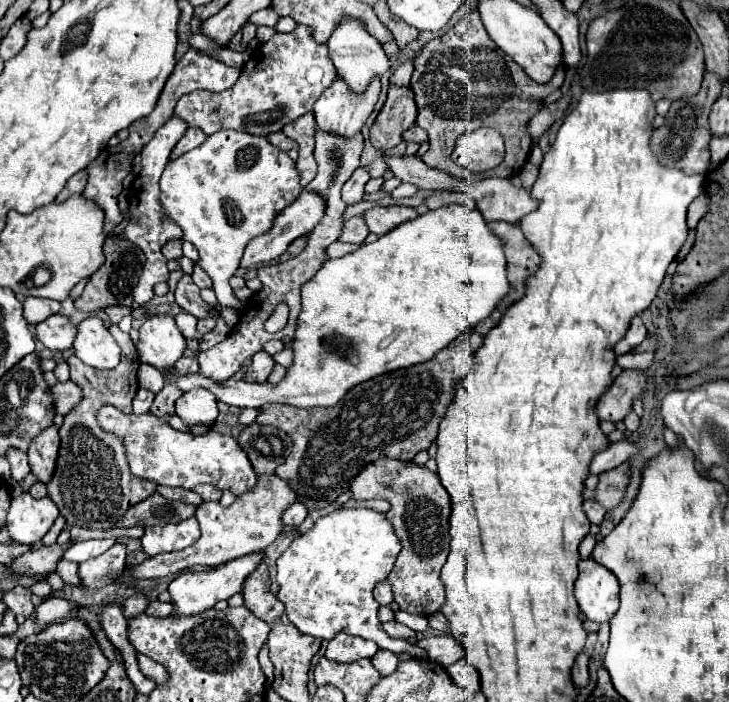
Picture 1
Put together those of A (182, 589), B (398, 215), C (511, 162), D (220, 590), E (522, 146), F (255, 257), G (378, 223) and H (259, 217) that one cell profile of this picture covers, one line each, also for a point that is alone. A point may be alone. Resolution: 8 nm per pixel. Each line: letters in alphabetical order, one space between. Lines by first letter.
A D
B G
C E
F
H

